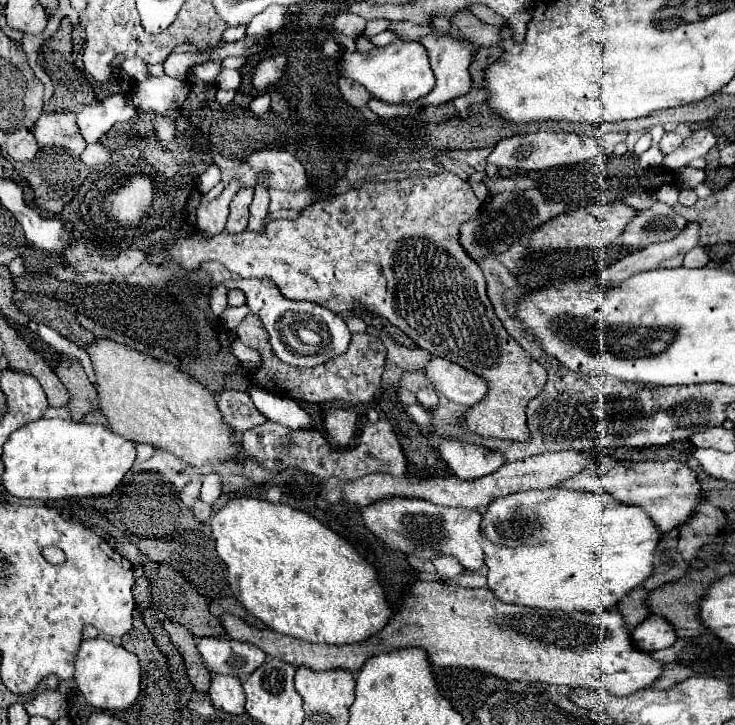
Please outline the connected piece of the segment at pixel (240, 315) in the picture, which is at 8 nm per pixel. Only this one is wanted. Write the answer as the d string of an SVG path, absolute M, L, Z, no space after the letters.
M243 304L243 306L239 306L239 308L227 308L219 318L225 322L225 326L229 328L229 330L235 330L235 326L239 326L239 322L245 318L249 314L249 308L247 308L247 304Z

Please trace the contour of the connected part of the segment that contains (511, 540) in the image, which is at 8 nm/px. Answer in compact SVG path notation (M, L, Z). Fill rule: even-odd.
M529 490L529 492L517 492L511 496L497 498L489 504L489 510L483 516L481 522L482 537L490 546L483 548L484 562L489 566L487 582L489 588L507 604L523 604L531 608L547 608L547 610L563 610L563 612L601 612L615 606L623 596L627 596L631 590L635 590L641 582L645 582L653 574L653 554L657 548L657 542L661 540L661 532L657 530L655 522L637 506L621 504L617 498L609 494L597 494L597 492L575 492L575 490Z

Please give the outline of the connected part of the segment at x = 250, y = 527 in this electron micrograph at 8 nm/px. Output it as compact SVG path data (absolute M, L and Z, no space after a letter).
M233 498L211 518L217 554L227 566L235 598L271 630L321 644L357 644L383 630L393 616L375 568L337 532L303 510L257 498Z

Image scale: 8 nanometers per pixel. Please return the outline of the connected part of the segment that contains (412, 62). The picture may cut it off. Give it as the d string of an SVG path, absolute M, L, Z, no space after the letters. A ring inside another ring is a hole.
M391 42L383 48L375 48L369 54L363 52L345 52L339 62L339 72L345 78L351 78L365 86L373 98L385 104L407 104L429 94L435 86L435 74L429 66L427 50L419 42Z

